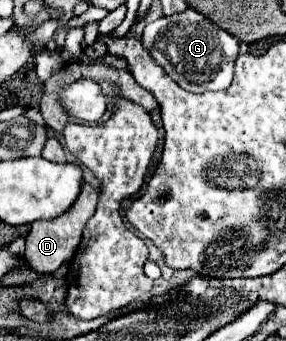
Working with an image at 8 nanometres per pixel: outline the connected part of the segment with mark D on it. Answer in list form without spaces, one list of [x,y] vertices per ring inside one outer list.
[[[89,183],[83,185],[79,199],[73,203],[73,207],[63,213],[59,219],[49,219],[49,221],[35,221],[27,233],[27,251],[25,251],[25,261],[39,273],[53,273],[59,269],[61,263],[69,261],[75,255],[75,249],[79,247],[81,241],[81,231],[87,223],[87,219],[95,213],[99,191],[93,189]]]

